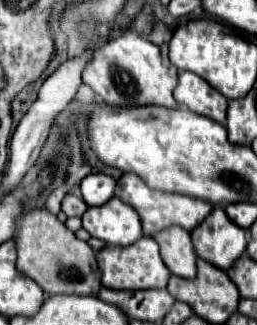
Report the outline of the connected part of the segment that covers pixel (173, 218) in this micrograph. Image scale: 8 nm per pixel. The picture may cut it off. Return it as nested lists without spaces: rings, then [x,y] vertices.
[[[122,174],[122,178],[118,180],[116,186],[116,196],[122,198],[126,204],[130,204],[134,210],[138,210],[140,218],[142,218],[142,230],[144,236],[154,236],[156,232],[170,228],[170,226],[182,226],[188,232],[194,230],[198,224],[202,224],[202,220],[212,212],[212,204],[208,204],[206,200],[200,198],[192,198],[192,196],[184,196],[184,194],[170,194],[170,192],[160,192],[160,190],[152,190],[140,176],[136,174]]]

